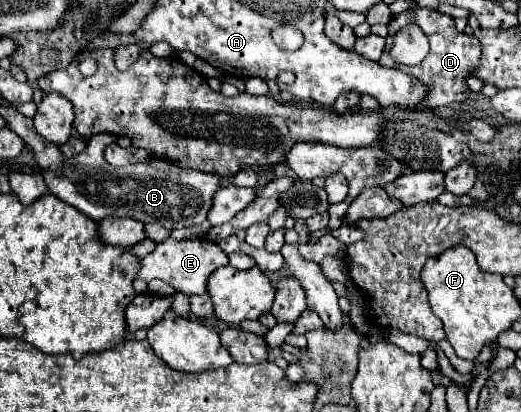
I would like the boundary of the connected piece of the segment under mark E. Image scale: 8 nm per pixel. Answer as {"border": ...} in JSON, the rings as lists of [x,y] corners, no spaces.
{"border":[[[201,237],[201,239],[183,239],[183,241],[175,241],[175,239],[167,239],[163,243],[157,245],[157,249],[153,253],[149,253],[147,257],[141,259],[141,271],[139,271],[139,279],[143,281],[151,281],[151,279],[161,279],[169,285],[175,287],[177,293],[185,293],[185,295],[201,295],[207,291],[207,279],[209,275],[223,267],[229,265],[227,255],[223,253],[223,249],[215,243],[211,243],[209,239]]]}

